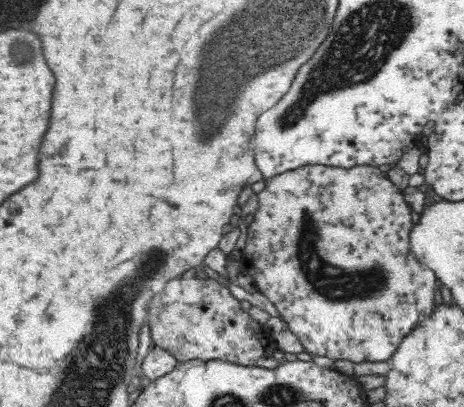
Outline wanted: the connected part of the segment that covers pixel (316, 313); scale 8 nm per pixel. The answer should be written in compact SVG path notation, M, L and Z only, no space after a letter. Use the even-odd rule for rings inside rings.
M324 165L300 167L265 180L264 190L257 195L259 205L254 213L254 221L247 230L242 269L254 279L257 290L267 296L273 303L280 313L280 318L286 322L288 330L292 331L300 339L300 342L304 345L305 352L310 353L311 356L327 356L334 361L351 360L354 363L384 362L396 352L402 339L408 336L422 320L426 320L426 316L430 316L433 312L434 296L436 296L436 275L428 267L421 265L410 251L410 231L414 226L412 223L413 209L404 200L402 189L390 182L388 177L384 176L384 173L377 167L367 167L366 165L349 169L342 167L330 168ZM304 260L306 260L306 266L310 266L310 268L314 268L310 262L320 262L320 260L322 262L330 262L330 264L338 264L338 266L328 266L332 278L326 278L324 272L322 272L322 276L318 276L318 278L314 276L312 278L312 272L304 272L304 266L300 266L300 262L304 262Z

